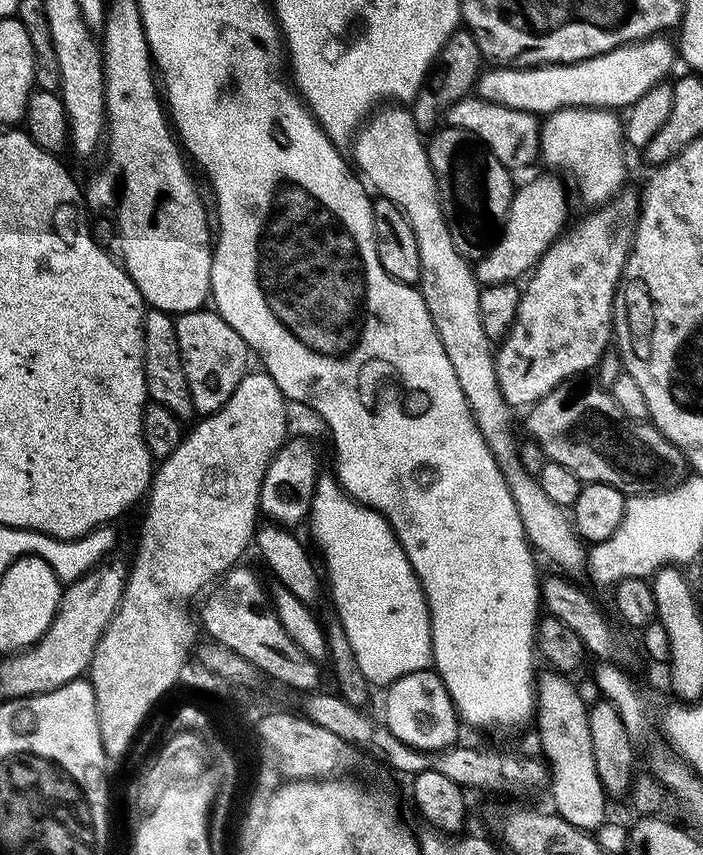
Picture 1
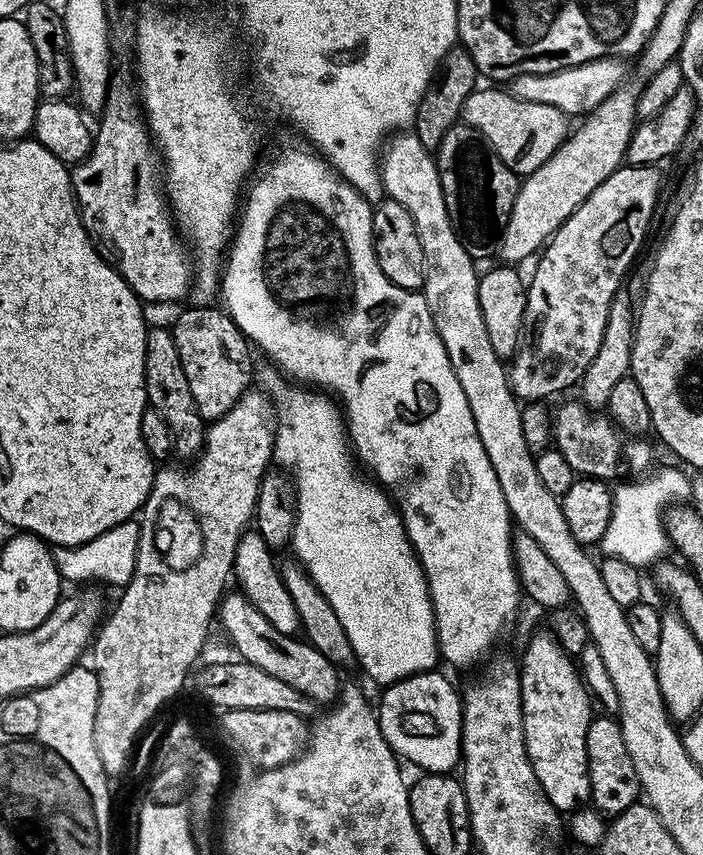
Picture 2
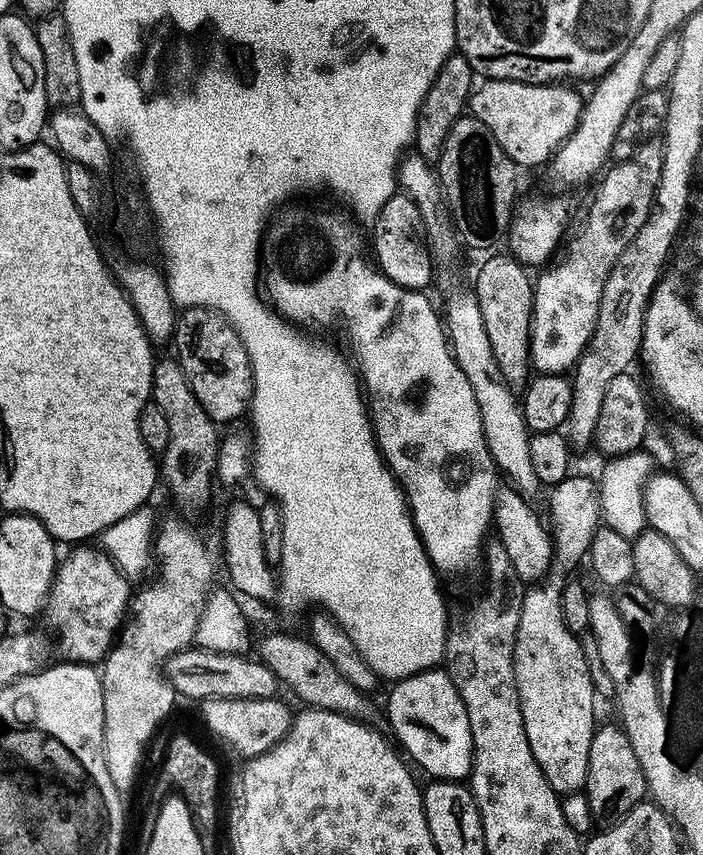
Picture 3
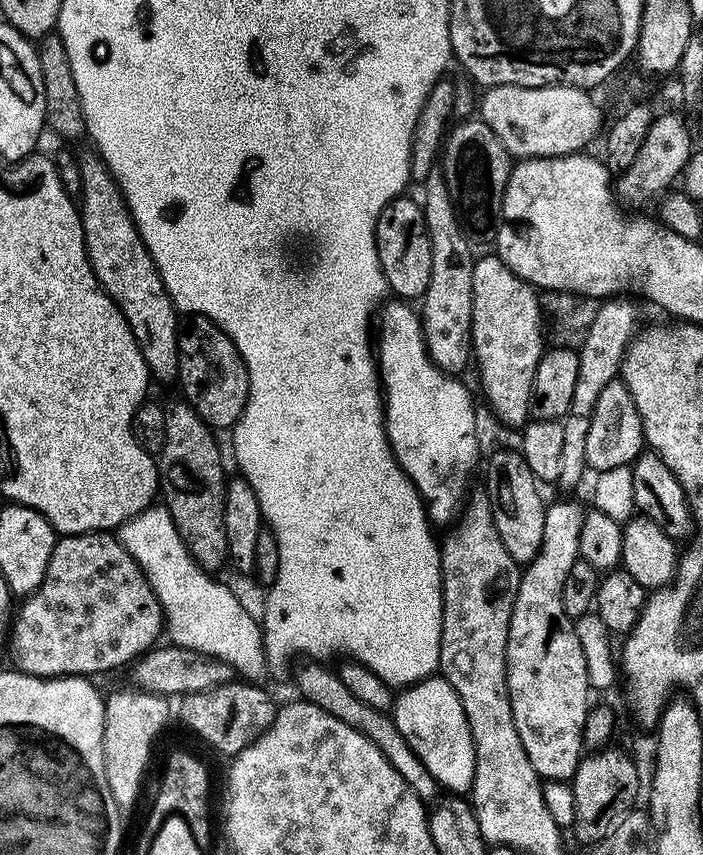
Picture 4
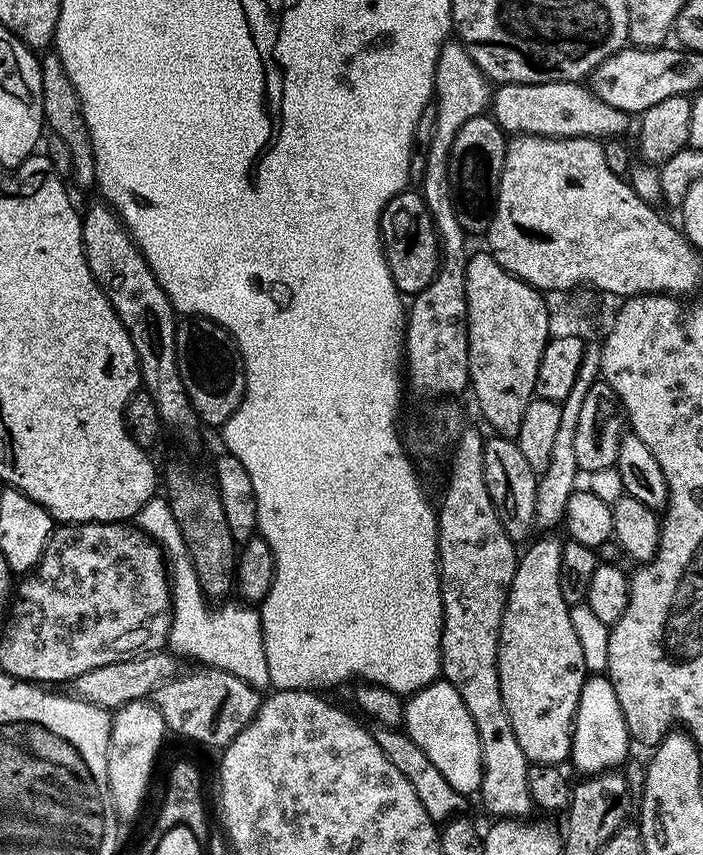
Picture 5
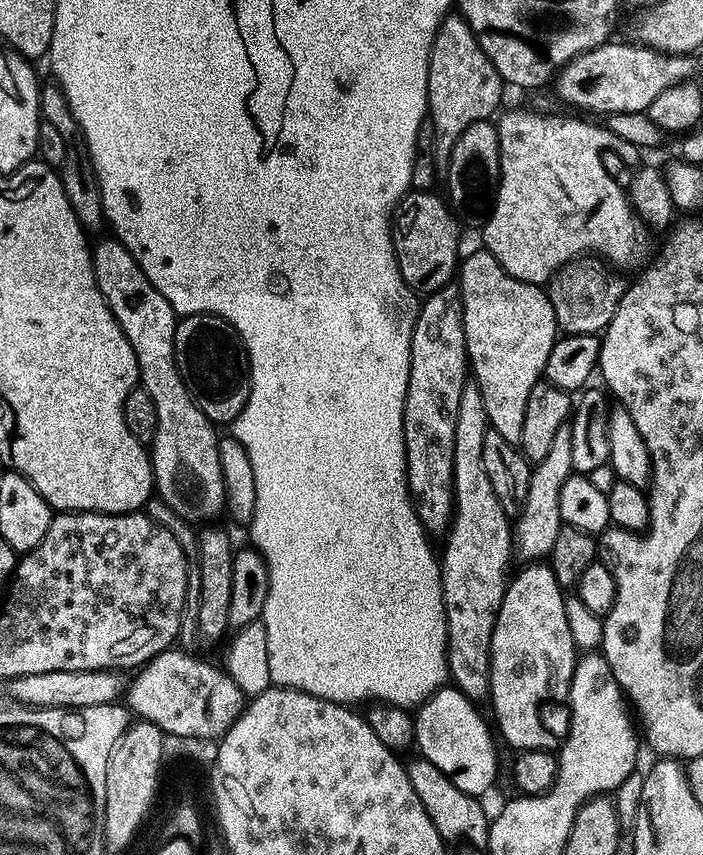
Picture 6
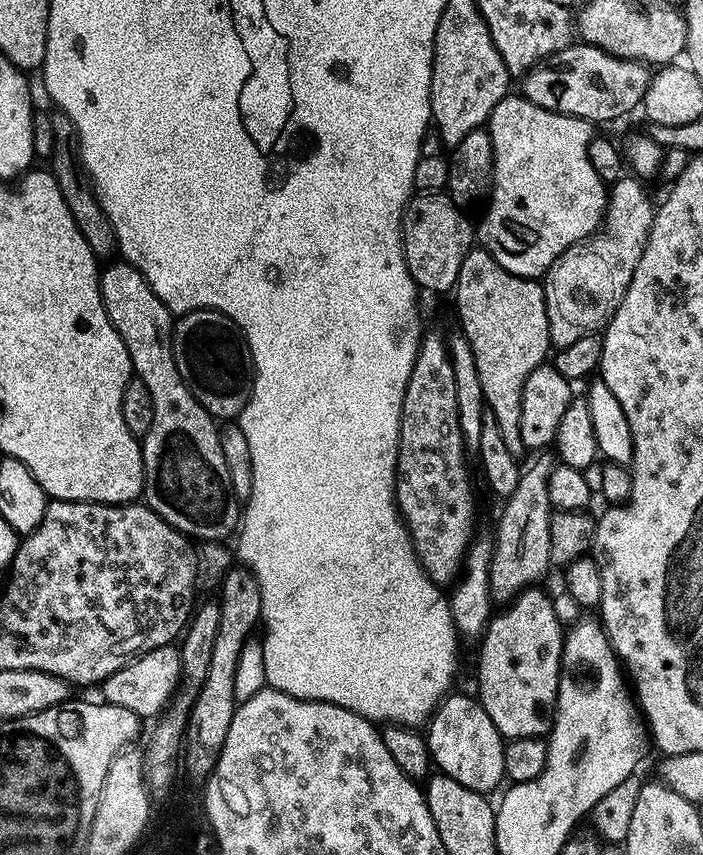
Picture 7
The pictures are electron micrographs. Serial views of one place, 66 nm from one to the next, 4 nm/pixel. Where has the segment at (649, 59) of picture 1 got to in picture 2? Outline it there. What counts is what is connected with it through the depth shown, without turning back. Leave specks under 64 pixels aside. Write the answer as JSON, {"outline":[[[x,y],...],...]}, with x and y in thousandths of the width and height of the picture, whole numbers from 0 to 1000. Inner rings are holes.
{"outline":[[[866,68],[834,73],[828,77],[817,77],[782,87],[737,89],[727,95],[725,108],[748,119],[768,119],[772,123],[792,125],[808,138],[817,138],[817,136],[825,138],[842,131],[853,120],[862,119],[862,115],[882,106],[889,97],[888,75],[886,69]]]}

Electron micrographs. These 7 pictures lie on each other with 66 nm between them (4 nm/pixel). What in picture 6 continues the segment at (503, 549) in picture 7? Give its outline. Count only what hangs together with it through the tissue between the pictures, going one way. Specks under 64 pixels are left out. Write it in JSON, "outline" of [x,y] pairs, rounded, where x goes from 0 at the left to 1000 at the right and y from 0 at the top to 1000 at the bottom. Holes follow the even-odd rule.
{"outline":[[[807,498],[788,508],[788,518],[782,527],[770,538],[755,544],[757,553],[748,573],[748,582],[740,591],[738,599],[733,600],[728,613],[728,644],[733,654],[740,657],[768,657],[784,651],[788,634],[799,616],[794,601],[794,577],[799,573],[799,564],[815,556],[811,540],[811,503]]]}

